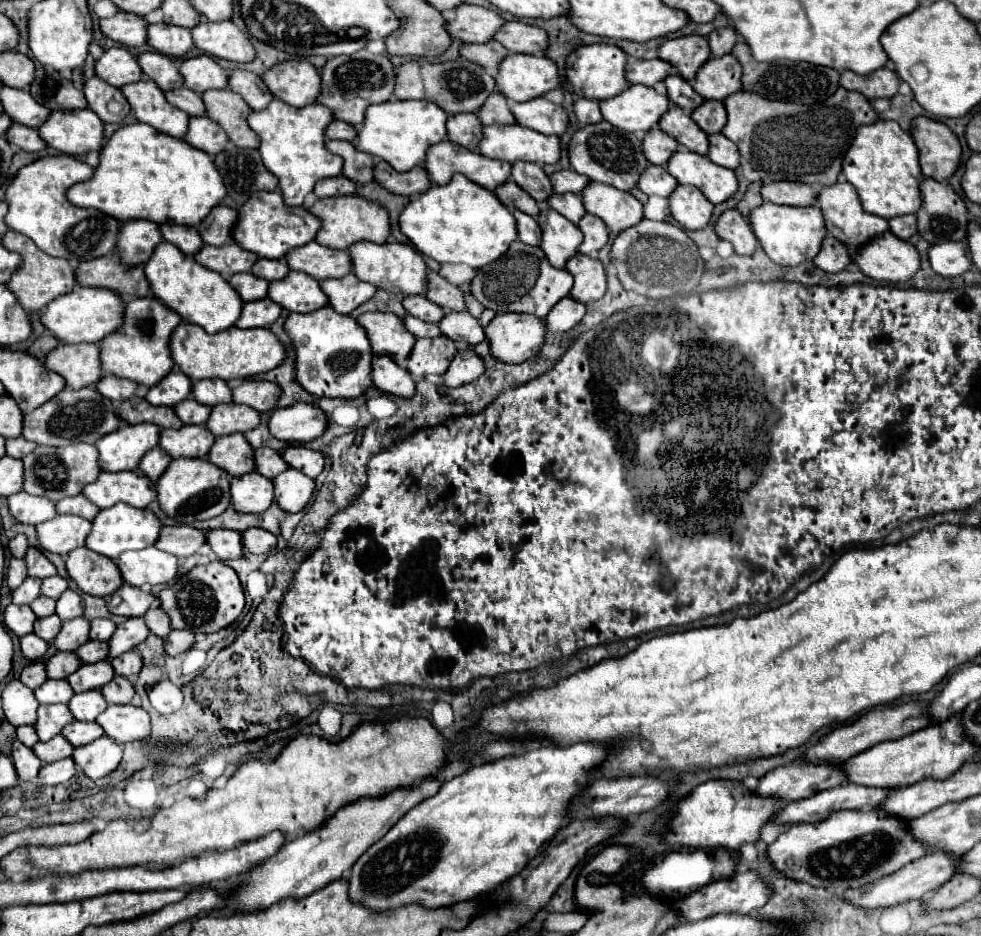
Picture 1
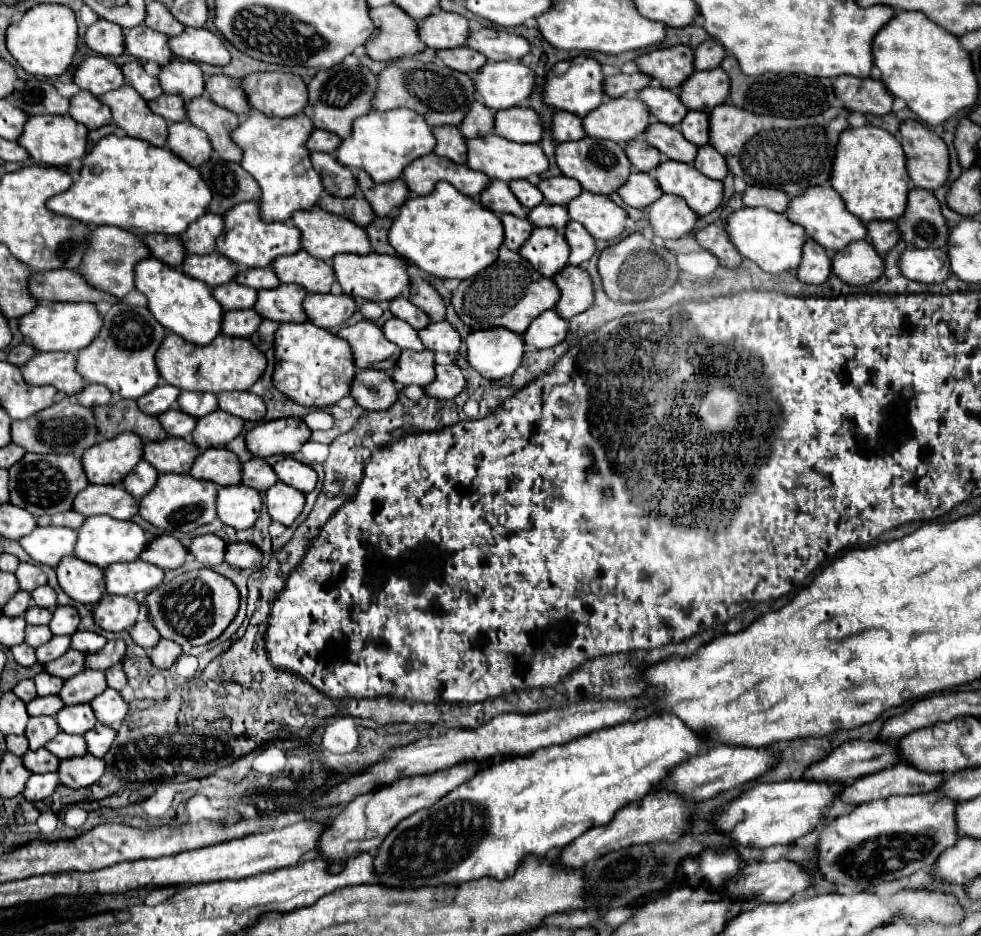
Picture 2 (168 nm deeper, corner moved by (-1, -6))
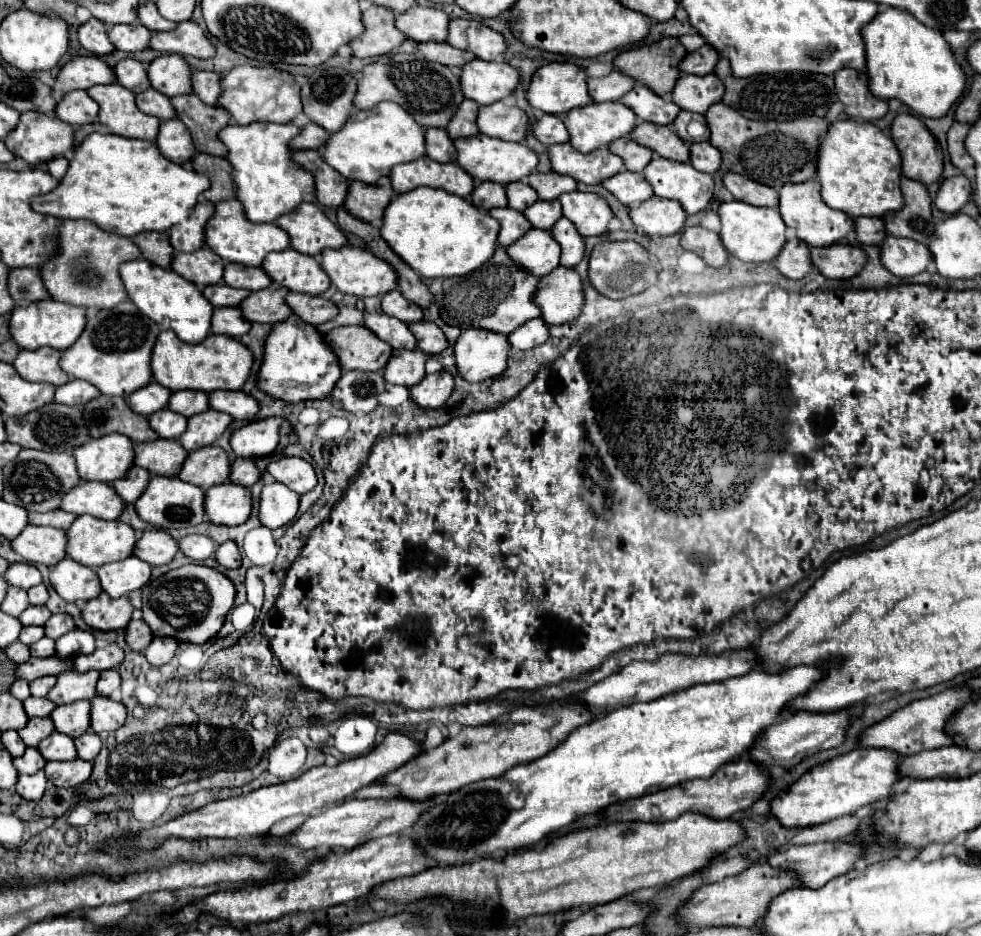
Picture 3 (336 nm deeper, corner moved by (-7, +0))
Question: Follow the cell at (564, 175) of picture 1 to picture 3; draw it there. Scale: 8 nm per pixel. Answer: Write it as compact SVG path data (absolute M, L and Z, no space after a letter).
M532 172L528 176L528 186L532 186L538 194L540 200L554 200L564 192L574 192L576 190L576 180L570 176L562 176L556 172Z

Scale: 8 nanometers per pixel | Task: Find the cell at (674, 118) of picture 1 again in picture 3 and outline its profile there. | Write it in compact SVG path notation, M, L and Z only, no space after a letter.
M642 122L632 130L632 140L650 148L662 158L676 160L676 162L688 162L690 150L688 146L672 132L670 126L658 126L650 122Z

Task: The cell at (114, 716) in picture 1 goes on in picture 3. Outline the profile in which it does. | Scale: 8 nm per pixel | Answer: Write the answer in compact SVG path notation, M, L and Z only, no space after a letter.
M86 732L86 734L82 734L80 738L74 740L74 746L76 746L76 752L78 752L80 760L92 762L102 748L102 740L94 732Z

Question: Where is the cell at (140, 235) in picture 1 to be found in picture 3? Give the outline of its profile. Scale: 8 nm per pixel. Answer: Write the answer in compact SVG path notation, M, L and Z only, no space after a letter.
M62 220L56 238L56 252L38 266L38 272L52 300L86 308L114 308L122 300L128 300L118 276L118 266L138 258L140 250L130 238L104 232L86 220Z

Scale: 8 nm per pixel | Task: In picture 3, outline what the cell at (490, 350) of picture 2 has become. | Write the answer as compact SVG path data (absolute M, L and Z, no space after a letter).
M470 328L458 336L454 346L458 374L468 382L496 378L506 370L508 352L506 336Z

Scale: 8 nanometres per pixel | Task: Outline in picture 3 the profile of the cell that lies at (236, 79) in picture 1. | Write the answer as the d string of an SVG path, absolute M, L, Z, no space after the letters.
M192 72L192 92L206 100L206 104L216 106L220 96L220 74L216 72Z

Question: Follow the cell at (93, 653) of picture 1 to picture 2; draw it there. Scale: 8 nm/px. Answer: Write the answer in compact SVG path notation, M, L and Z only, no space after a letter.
M68 650L58 660L48 662L44 666L44 670L66 680L66 678L72 678L72 676L80 674L84 670L84 662L86 662L86 654L80 654L80 650Z

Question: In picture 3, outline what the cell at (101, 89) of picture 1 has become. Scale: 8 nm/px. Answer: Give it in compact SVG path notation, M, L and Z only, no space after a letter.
M74 90L58 102L54 114L58 120L72 126L92 124L98 118L98 104L84 90Z

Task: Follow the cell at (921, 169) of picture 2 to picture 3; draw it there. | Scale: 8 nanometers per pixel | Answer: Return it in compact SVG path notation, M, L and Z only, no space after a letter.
M898 114L890 136L902 156L902 174L922 184L938 182L942 174L942 152L928 128L912 114Z

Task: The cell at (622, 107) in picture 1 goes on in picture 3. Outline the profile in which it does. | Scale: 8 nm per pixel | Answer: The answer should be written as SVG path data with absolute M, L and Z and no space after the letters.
M602 102L570 110L562 122L570 132L568 142L586 154L628 136L636 126L636 116L620 102Z

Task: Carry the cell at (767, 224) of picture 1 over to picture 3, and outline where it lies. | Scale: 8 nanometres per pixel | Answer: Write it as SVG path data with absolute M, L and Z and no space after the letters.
M726 202L718 208L720 216L720 240L730 256L742 262L770 262L782 250L786 242L786 224L782 222L778 208L756 208L746 202Z

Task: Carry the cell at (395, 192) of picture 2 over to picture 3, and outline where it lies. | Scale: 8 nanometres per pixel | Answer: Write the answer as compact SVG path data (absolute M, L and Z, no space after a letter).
M380 178L376 184L360 184L350 182L348 194L344 198L344 206L350 212L350 216L364 220L368 224L380 226L382 214L392 200L394 192L390 186L390 178Z

